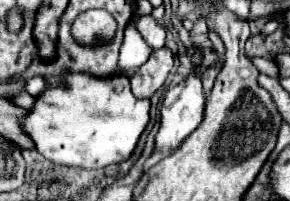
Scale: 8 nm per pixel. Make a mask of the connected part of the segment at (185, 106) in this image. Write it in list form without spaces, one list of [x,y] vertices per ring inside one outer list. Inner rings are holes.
[[[198,75],[186,77],[180,85],[172,87],[160,109],[160,129],[156,133],[154,153],[176,149],[202,121],[204,93]],[[164,107],[172,113],[164,113]]]

